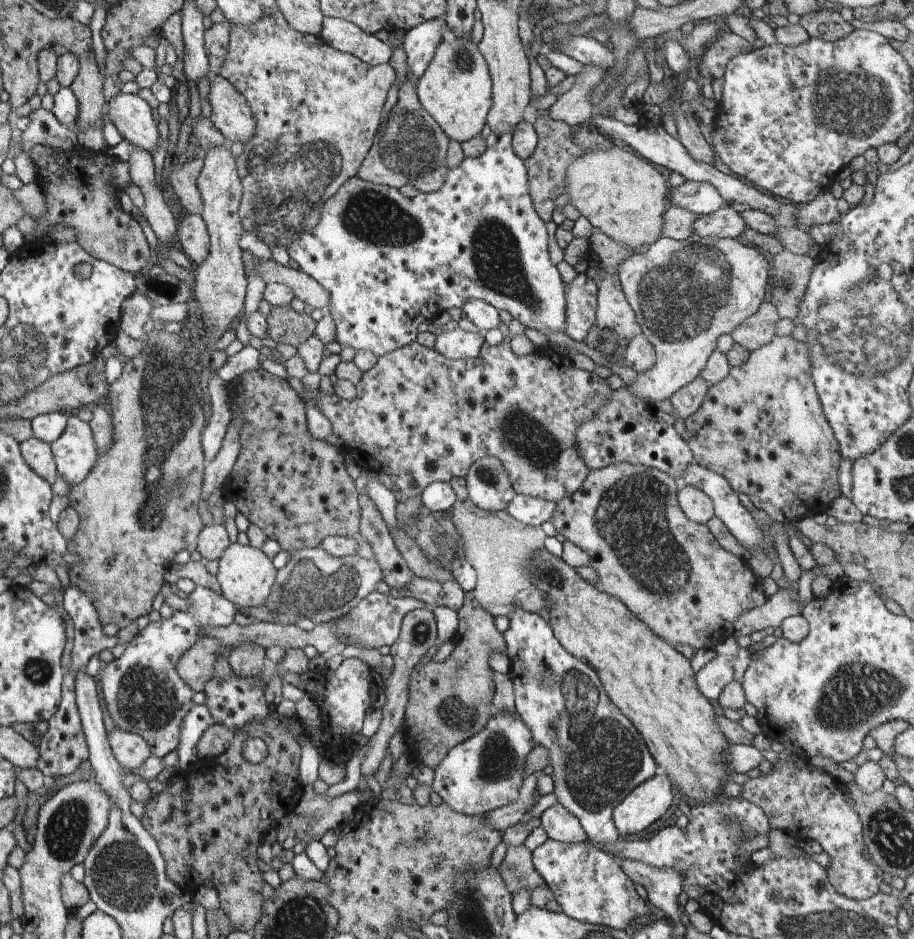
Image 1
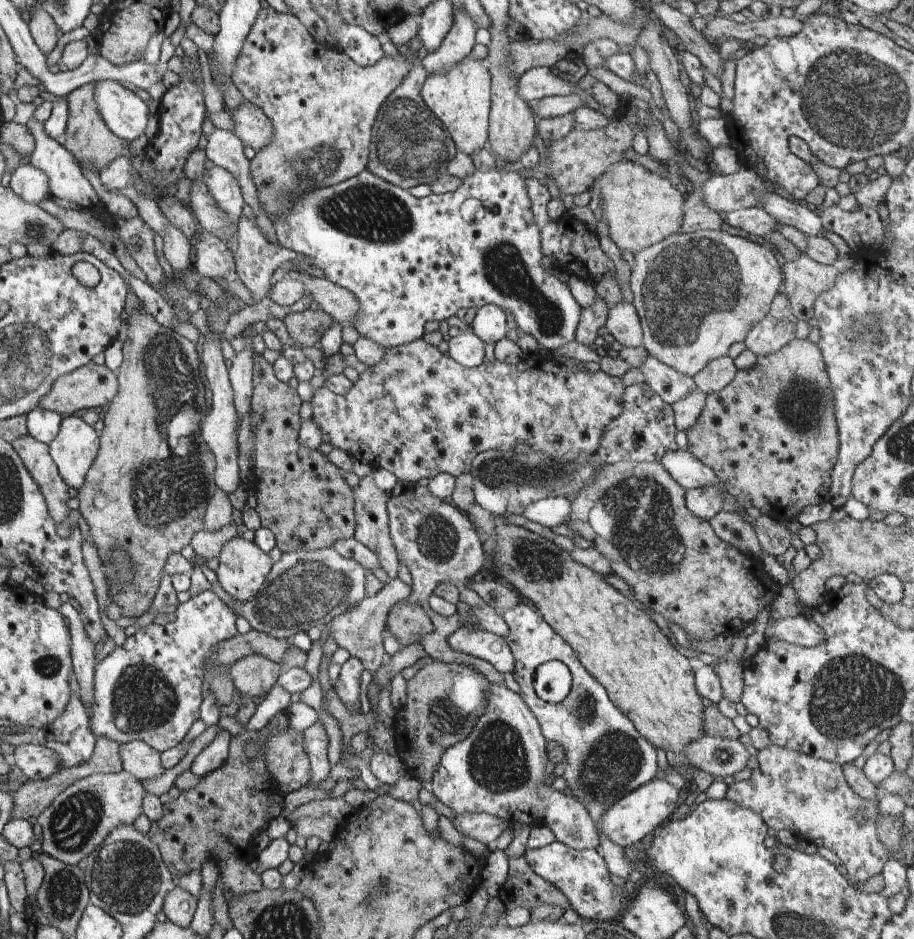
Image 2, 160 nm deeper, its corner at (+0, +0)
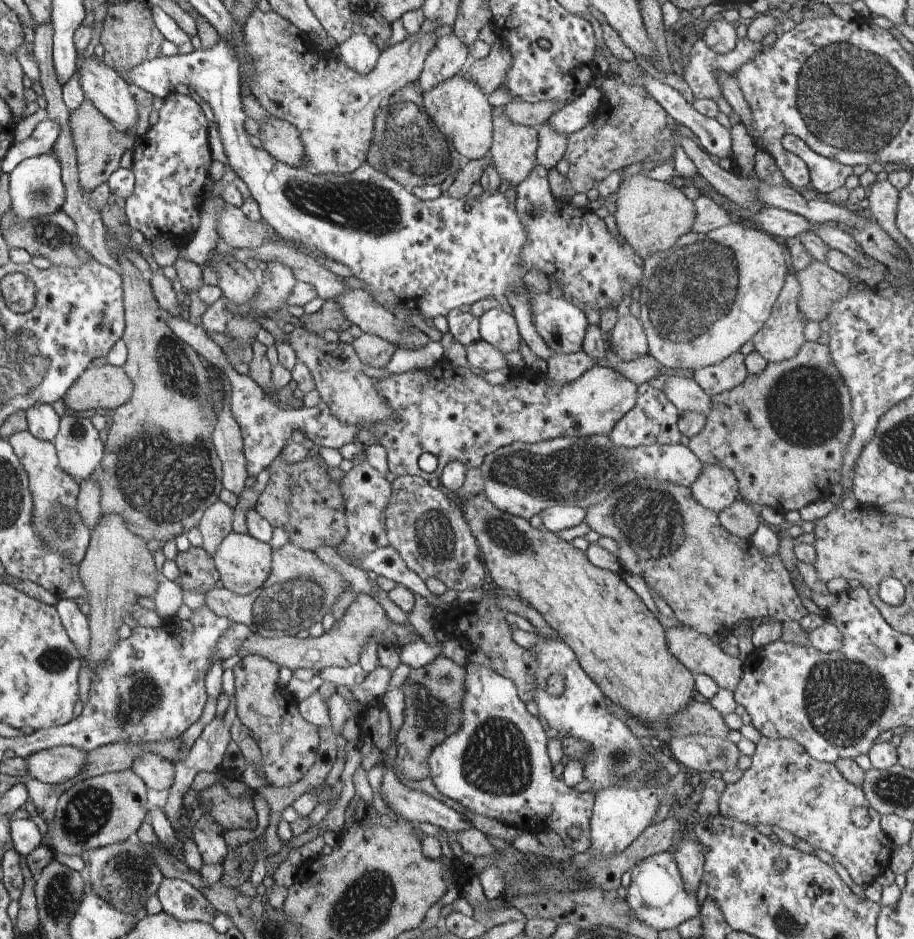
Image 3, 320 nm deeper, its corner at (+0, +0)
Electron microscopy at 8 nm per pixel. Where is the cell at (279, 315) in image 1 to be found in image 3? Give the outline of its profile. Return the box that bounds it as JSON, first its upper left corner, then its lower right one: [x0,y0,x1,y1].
[299,299,352,335]

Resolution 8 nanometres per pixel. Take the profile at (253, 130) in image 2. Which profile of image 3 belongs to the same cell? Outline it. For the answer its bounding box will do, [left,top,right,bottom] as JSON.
[258,115,304,167]

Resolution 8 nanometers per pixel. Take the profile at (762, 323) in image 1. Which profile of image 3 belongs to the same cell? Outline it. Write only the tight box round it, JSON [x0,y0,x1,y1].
[752,272,808,362]

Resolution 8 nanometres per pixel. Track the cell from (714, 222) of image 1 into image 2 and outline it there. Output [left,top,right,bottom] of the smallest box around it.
[726,206,779,237]

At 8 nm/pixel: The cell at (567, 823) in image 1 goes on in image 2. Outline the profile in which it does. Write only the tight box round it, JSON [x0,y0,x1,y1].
[431,684,598,849]

